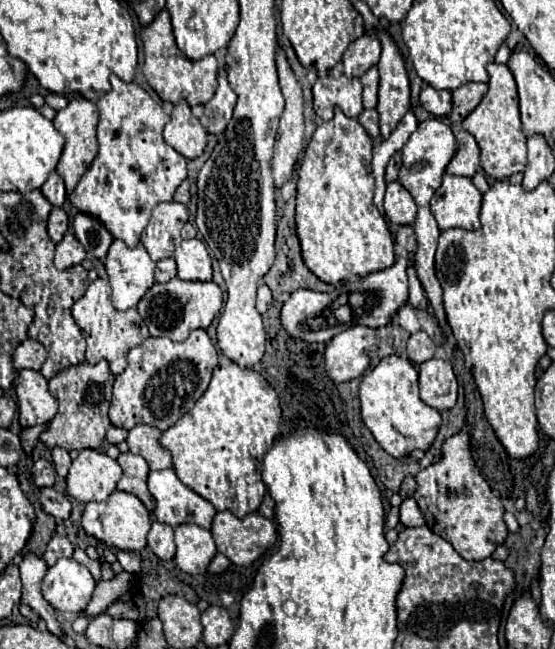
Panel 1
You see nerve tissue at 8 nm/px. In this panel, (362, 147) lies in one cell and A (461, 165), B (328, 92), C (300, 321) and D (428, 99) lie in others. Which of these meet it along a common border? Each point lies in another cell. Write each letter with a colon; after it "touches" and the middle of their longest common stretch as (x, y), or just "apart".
A: apart
B: touches (342, 112)
C: touches (370, 273)
D: apart

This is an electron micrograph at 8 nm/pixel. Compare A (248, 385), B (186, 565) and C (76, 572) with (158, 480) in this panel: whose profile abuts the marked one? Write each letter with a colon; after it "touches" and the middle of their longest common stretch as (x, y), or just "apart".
A: touches (194, 490)
B: touches (193, 524)
C: apart

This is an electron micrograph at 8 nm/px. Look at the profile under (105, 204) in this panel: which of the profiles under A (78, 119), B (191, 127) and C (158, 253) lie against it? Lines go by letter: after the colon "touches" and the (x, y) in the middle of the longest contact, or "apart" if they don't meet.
A: touches (97, 147)
B: touches (166, 142)
C: touches (151, 216)

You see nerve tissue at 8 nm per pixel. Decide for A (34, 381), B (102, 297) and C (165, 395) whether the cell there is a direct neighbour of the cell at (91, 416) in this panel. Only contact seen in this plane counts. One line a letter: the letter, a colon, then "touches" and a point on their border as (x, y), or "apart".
A: touches (54, 398)
B: touches (106, 362)
C: touches (110, 403)

